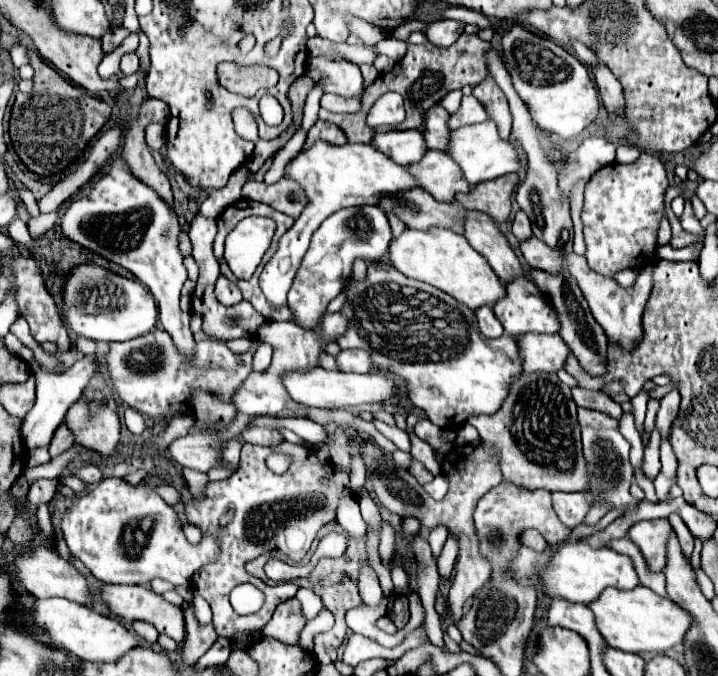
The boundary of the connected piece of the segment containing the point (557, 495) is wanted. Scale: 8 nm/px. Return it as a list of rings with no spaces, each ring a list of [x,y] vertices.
[[[553,492],[553,510],[557,512],[559,520],[567,526],[573,522],[583,522],[585,514],[589,512],[589,502],[583,492]]]

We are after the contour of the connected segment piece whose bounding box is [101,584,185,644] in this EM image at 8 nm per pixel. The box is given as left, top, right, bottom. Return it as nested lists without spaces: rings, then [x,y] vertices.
[[[109,586],[101,588],[103,600],[111,612],[125,620],[147,620],[159,634],[167,634],[177,644],[185,640],[185,618],[183,610],[165,602],[163,596],[155,594],[145,586]]]

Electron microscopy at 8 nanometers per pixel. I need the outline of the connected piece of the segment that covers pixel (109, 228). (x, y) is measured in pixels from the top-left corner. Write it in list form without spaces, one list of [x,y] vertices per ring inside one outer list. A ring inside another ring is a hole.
[[[113,156],[101,174],[103,176],[97,176],[83,186],[79,198],[67,206],[61,222],[63,234],[69,240],[75,240],[81,246],[133,272],[157,300],[159,322],[173,338],[175,348],[181,352],[181,356],[193,360],[195,340],[189,330],[191,314],[179,308],[179,292],[187,280],[187,270],[177,248],[177,238],[181,232],[177,214],[169,210],[155,190],[139,182],[129,172],[121,156]]]

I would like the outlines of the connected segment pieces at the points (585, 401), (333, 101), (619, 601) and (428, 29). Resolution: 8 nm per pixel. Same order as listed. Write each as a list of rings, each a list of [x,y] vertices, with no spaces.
[[[577,386],[577,388],[573,388],[573,398],[575,398],[577,406],[581,406],[581,408],[605,412],[605,414],[609,414],[615,420],[621,420],[621,416],[623,416],[621,406],[617,402],[613,402],[603,392],[591,392],[591,390],[585,390],[585,388],[579,388]]]
[[[323,94],[321,98],[321,108],[329,110],[329,112],[357,112],[361,110],[361,98],[341,98],[337,94]]]
[[[637,586],[635,590],[617,590],[607,588],[595,602],[589,604],[597,618],[597,628],[607,640],[611,648],[623,652],[655,652],[663,654],[673,646],[681,644],[685,632],[693,626],[693,616],[677,606],[671,598],[663,598],[645,586]]]
[[[435,20],[425,26],[423,34],[427,36],[427,40],[431,44],[445,48],[445,46],[457,42],[457,38],[463,34],[463,28],[465,28],[465,24],[457,22],[457,20]]]

